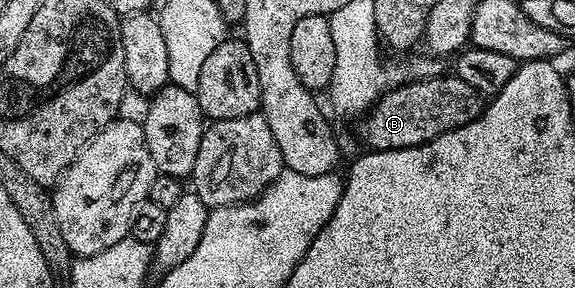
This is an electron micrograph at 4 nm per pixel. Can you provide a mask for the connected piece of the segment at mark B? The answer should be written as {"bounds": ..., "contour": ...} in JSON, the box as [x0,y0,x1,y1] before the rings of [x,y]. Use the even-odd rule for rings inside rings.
{"bounds":[363,75,485,151],"contour":[[[428,75],[423,78],[425,81],[412,81],[409,85],[400,83],[389,89],[387,93],[383,93],[363,118],[363,121],[365,120],[364,141],[368,144],[365,146],[372,151],[414,147],[442,135],[446,131],[454,131],[458,127],[478,119],[484,111],[485,98],[478,91],[474,91],[474,87],[470,87],[470,83],[466,83],[461,77],[444,76]]]}

